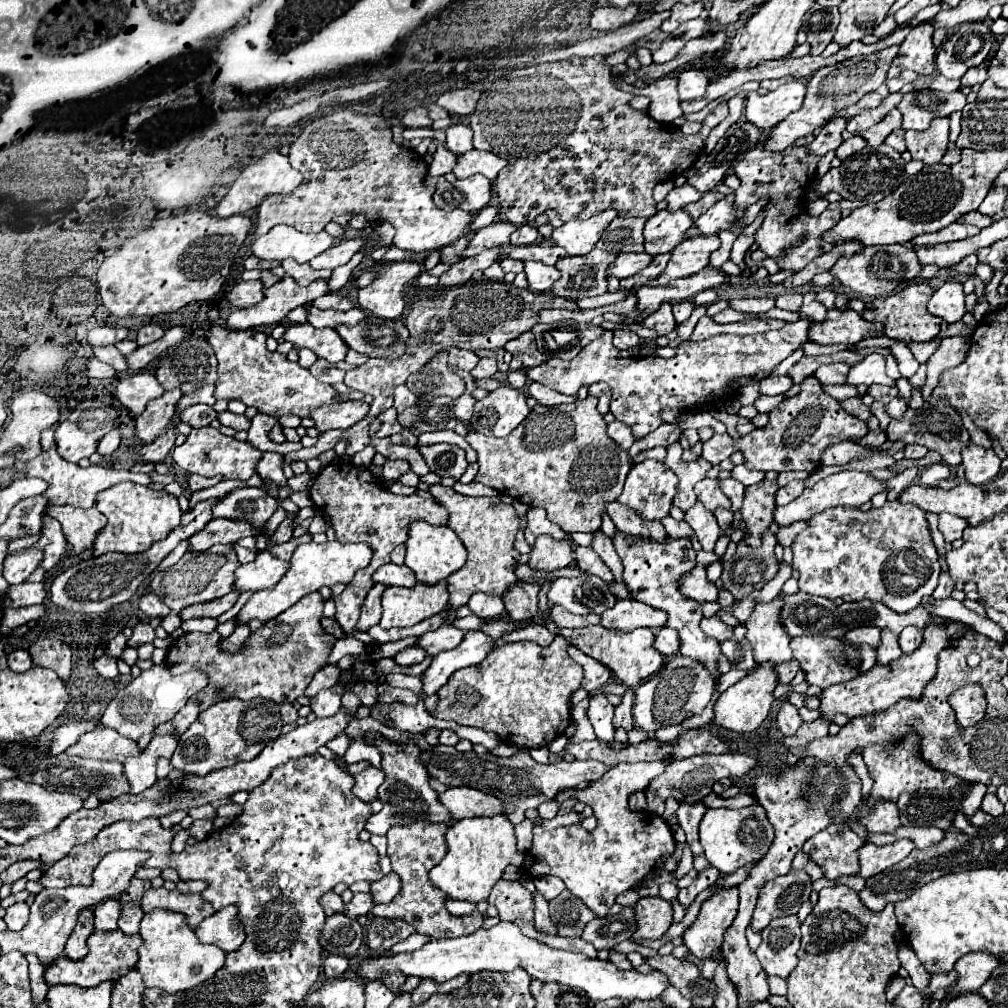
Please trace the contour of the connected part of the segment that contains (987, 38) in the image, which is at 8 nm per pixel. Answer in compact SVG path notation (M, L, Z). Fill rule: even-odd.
M984 22L962 24L936 54L936 68L946 78L960 80L970 68L980 66L992 50L992 32Z

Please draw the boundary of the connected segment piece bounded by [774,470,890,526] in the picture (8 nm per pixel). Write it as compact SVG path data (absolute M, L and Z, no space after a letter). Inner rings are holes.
M838 472L838 474L832 474L820 482L816 482L812 488L806 488L802 492L802 496L798 496L796 500L792 500L790 504L786 506L778 506L774 510L774 522L778 526L790 526L798 520L810 520L814 514L820 514L824 512L826 508L836 508L836 506L850 506L850 508L860 508L862 504L870 502L870 498L878 492L884 492L884 490L890 490L886 484L882 484L880 480L872 478L870 474L866 472Z

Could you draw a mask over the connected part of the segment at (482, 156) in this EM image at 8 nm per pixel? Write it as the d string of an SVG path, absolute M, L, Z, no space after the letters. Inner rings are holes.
M470 150L458 158L458 164L454 168L456 178L468 178L474 174L484 174L490 180L496 180L500 170L508 166L508 162L492 152L480 152L480 150Z

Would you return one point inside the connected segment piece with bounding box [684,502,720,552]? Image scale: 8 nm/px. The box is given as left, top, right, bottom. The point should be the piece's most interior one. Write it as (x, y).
(703, 523)

